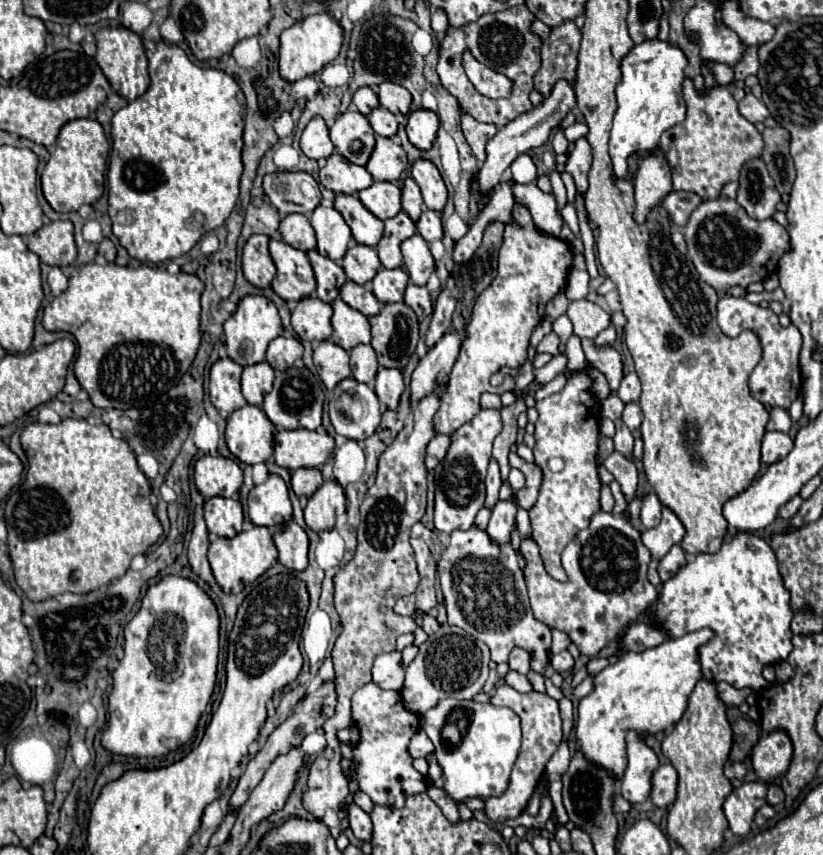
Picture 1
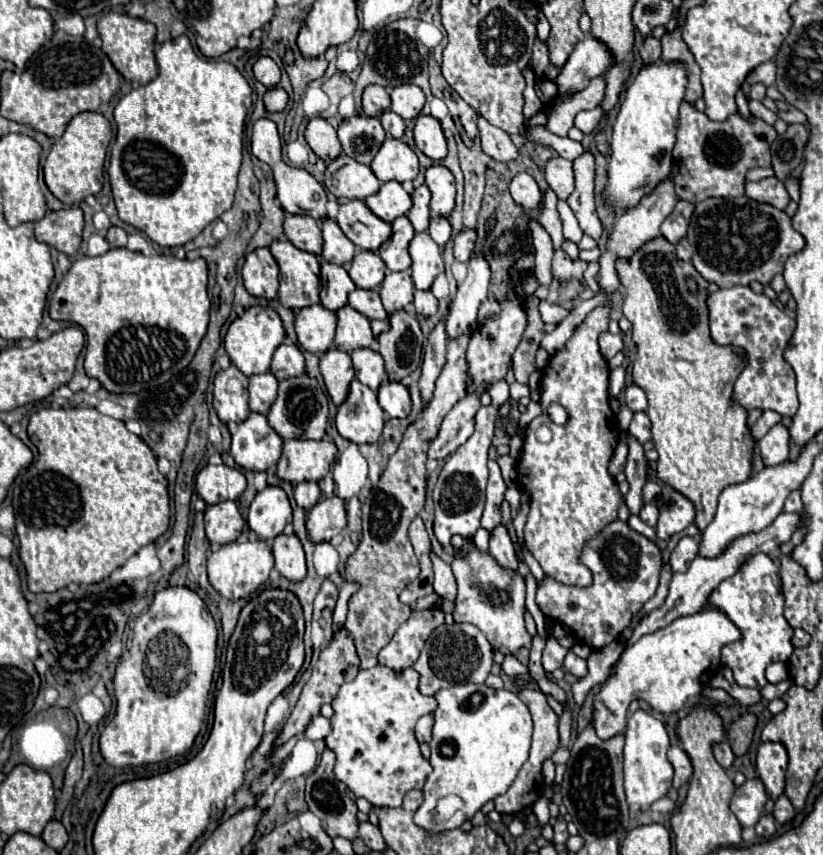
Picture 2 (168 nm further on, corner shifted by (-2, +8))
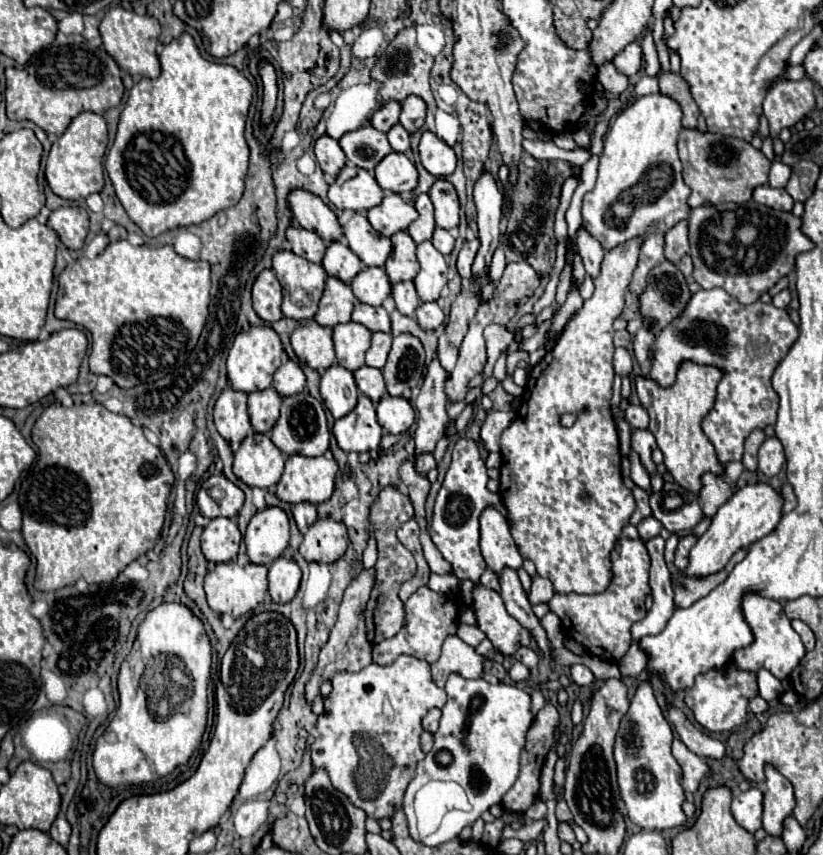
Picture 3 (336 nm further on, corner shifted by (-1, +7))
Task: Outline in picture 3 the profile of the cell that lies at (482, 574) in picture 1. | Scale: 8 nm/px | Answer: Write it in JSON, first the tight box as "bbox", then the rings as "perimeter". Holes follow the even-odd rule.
{"bbox":[472,583,530,655],"perimeter":[[[478,583],[472,609],[476,611],[478,627],[502,655],[514,655],[518,647],[530,643],[530,633],[526,633],[526,629],[506,613],[502,597],[496,591]]]}

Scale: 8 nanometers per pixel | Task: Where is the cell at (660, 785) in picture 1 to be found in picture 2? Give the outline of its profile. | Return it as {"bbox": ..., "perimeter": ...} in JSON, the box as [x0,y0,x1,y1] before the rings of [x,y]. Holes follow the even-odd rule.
{"bbox":[667,746,693,790],"perimeter":[[[671,746],[669,748],[669,754],[667,754],[669,762],[673,764],[675,768],[675,776],[673,776],[673,788],[679,790],[683,784],[687,784],[691,772],[693,772],[693,766],[691,766],[691,760],[687,758],[687,754],[681,750],[681,746]]]}

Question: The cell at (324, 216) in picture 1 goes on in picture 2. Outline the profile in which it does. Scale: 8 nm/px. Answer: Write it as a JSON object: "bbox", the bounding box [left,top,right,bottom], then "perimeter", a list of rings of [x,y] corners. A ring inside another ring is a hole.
{"bbox":[321,218,355,266],"perimeter":[[[323,218],[321,228],[323,228],[323,240],[325,240],[321,256],[341,266],[351,262],[355,256],[355,244],[351,244],[351,240],[343,236],[343,230],[339,228],[339,224],[333,218]]]}

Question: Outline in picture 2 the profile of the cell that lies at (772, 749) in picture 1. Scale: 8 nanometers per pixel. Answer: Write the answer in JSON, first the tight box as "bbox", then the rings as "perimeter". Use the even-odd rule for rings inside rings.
{"bbox":[757,742,787,798],"perimeter":[[[763,742],[757,750],[757,772],[771,798],[783,794],[785,770],[787,770],[785,746],[781,742]]]}

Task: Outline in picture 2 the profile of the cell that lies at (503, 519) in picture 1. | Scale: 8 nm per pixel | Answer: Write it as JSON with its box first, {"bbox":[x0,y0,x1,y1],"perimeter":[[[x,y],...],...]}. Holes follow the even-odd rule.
{"bbox":[489,522,517,570],"perimeter":[[[503,522],[491,530],[489,552],[495,556],[495,560],[499,560],[499,564],[503,564],[503,568],[517,570],[517,556],[515,556],[513,540],[511,540],[509,530]]]}

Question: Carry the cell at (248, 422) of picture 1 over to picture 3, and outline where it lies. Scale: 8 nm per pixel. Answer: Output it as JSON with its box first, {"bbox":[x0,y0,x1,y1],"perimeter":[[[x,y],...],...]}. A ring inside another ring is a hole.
{"bbox":[234,435,286,487],"perimeter":[[[256,435],[254,443],[242,443],[234,455],[234,475],[248,487],[274,487],[284,471],[286,455],[268,435]]]}

